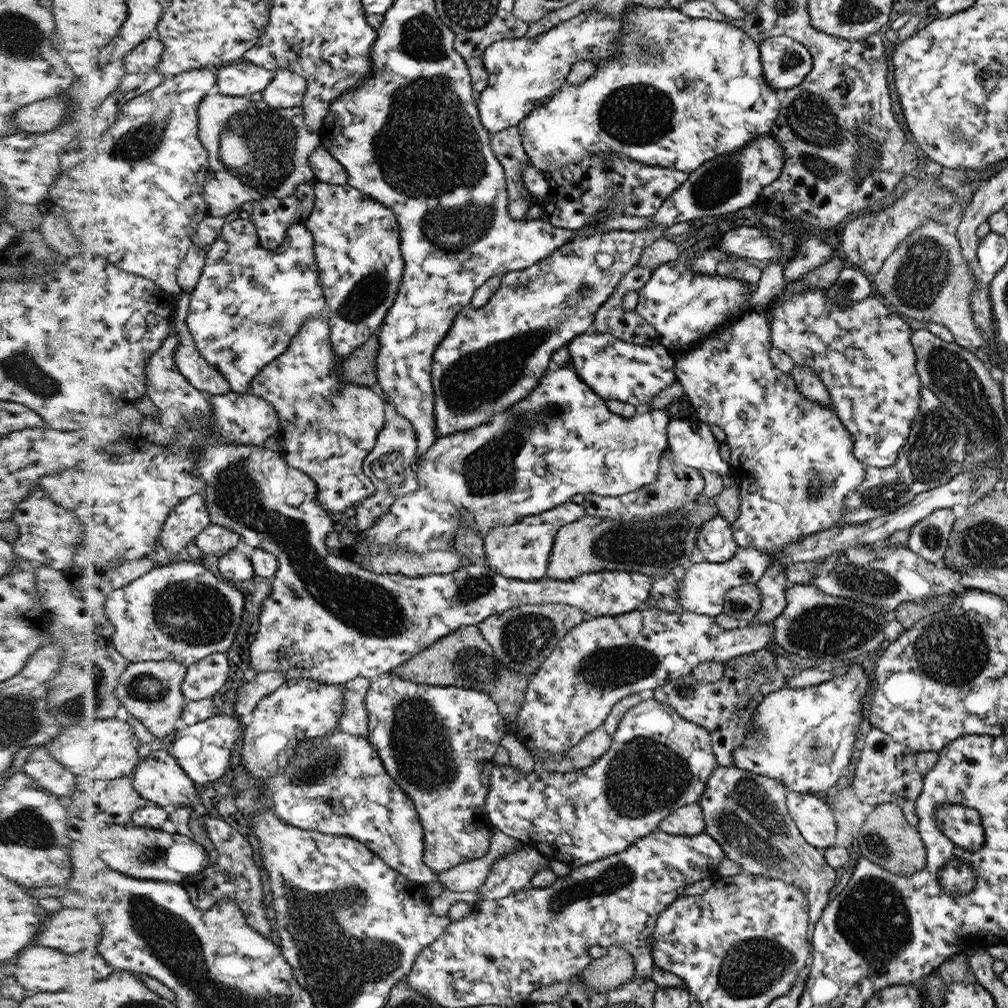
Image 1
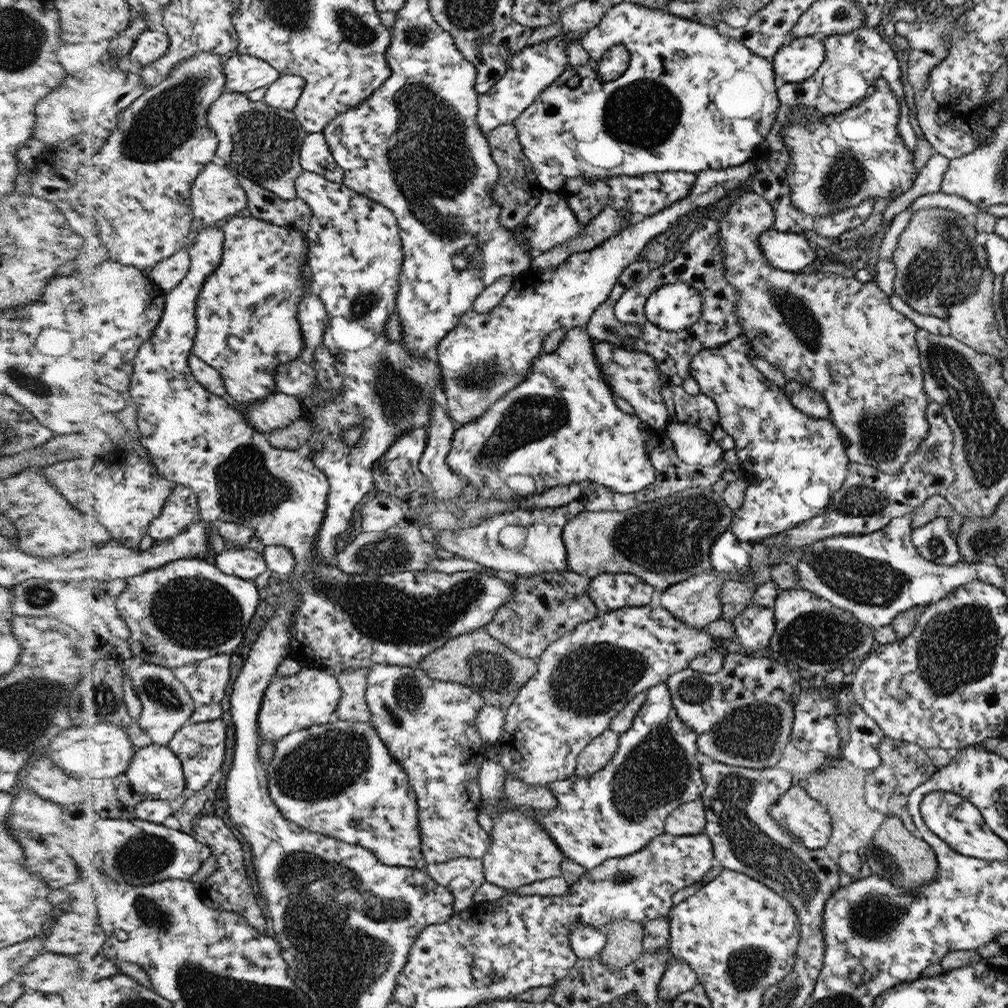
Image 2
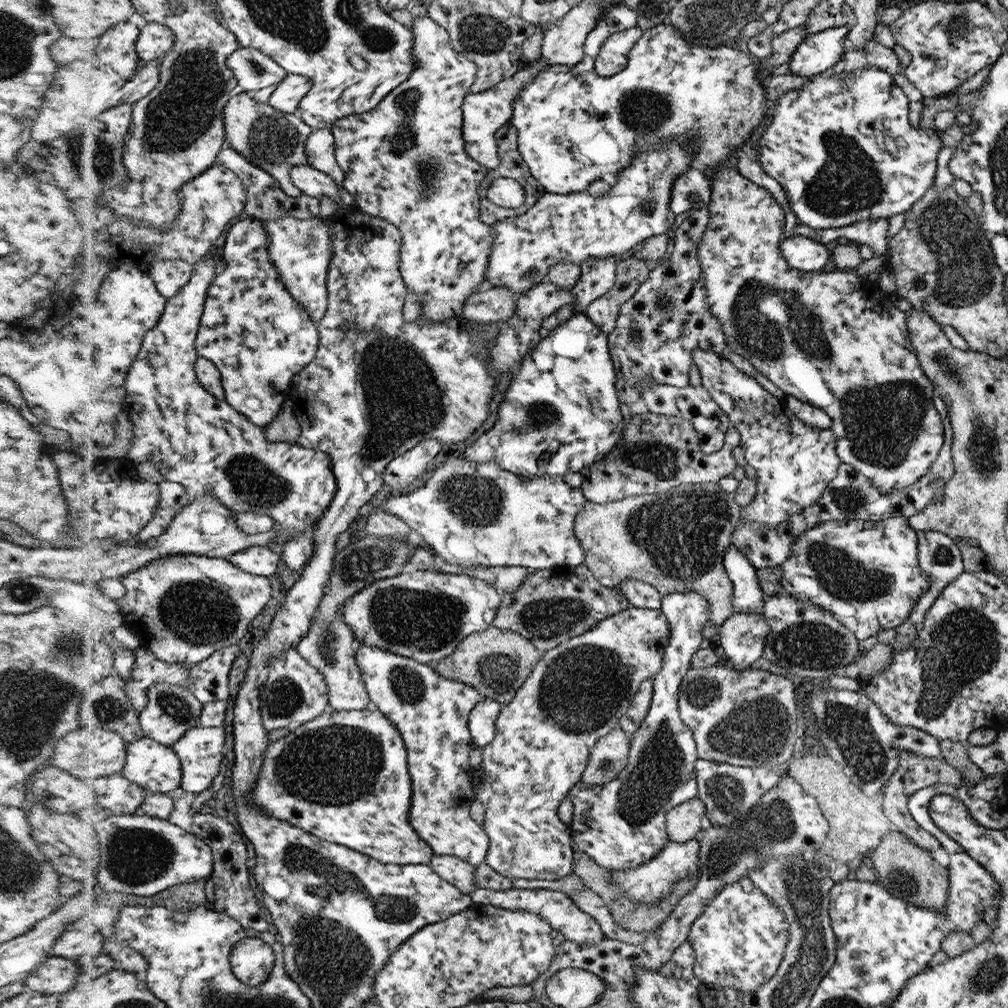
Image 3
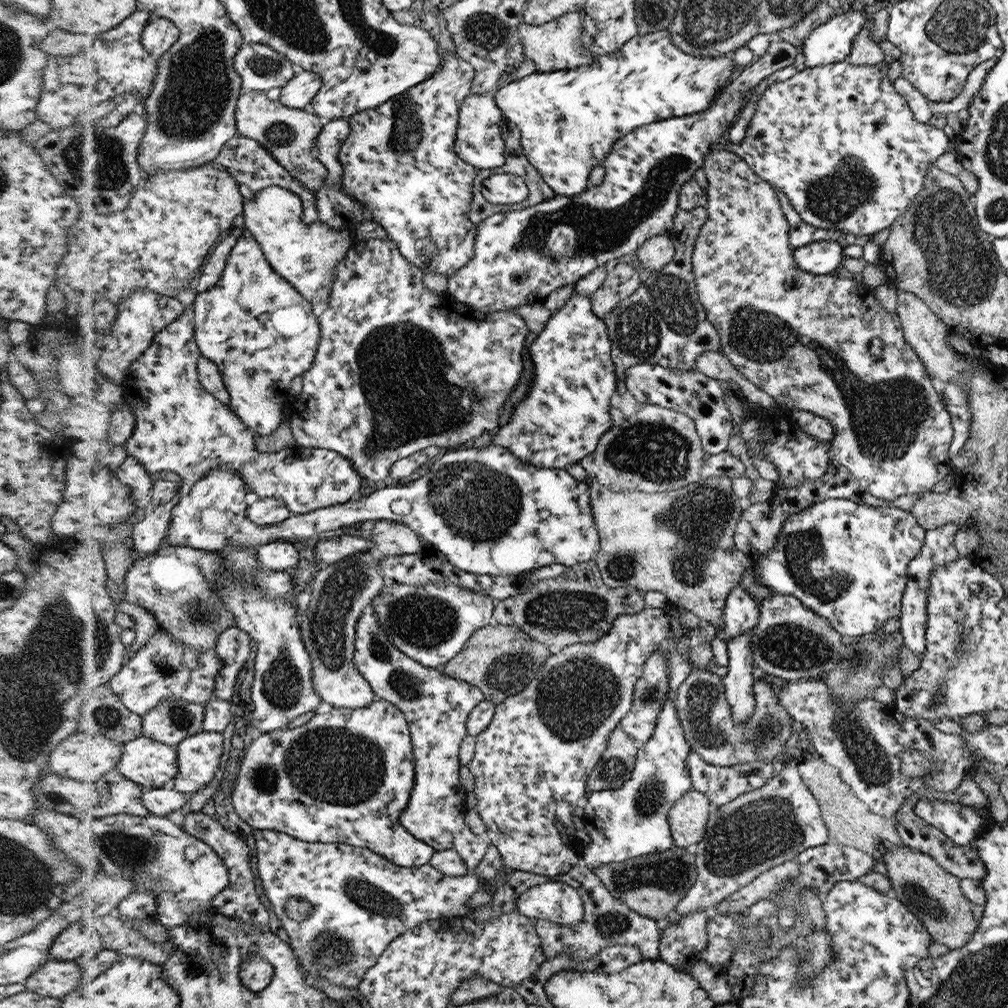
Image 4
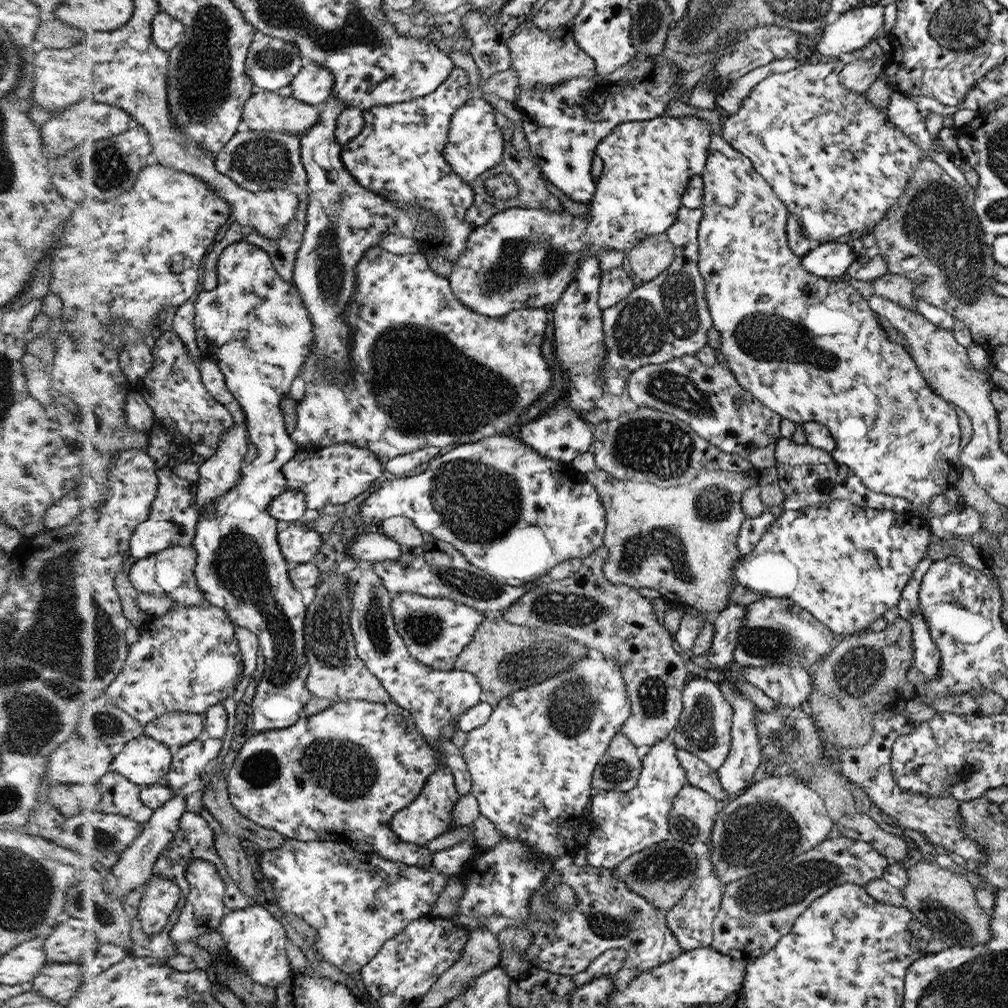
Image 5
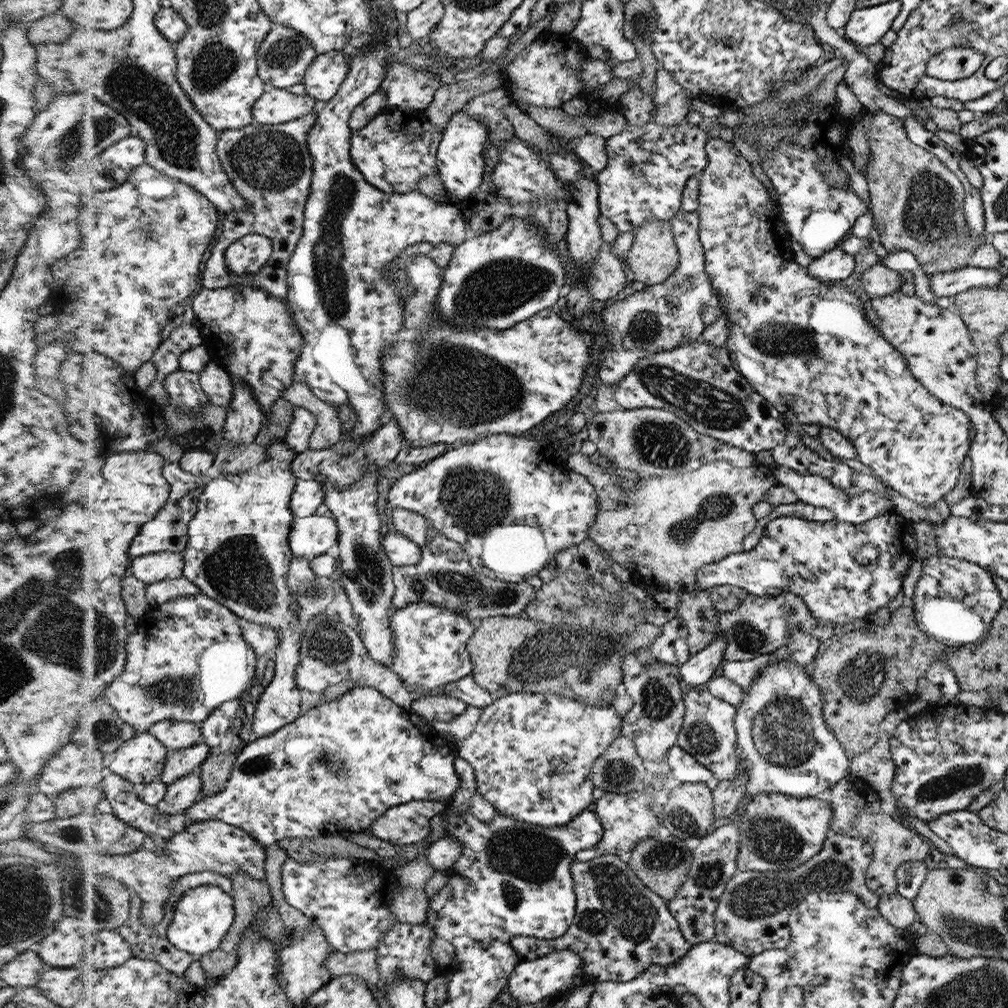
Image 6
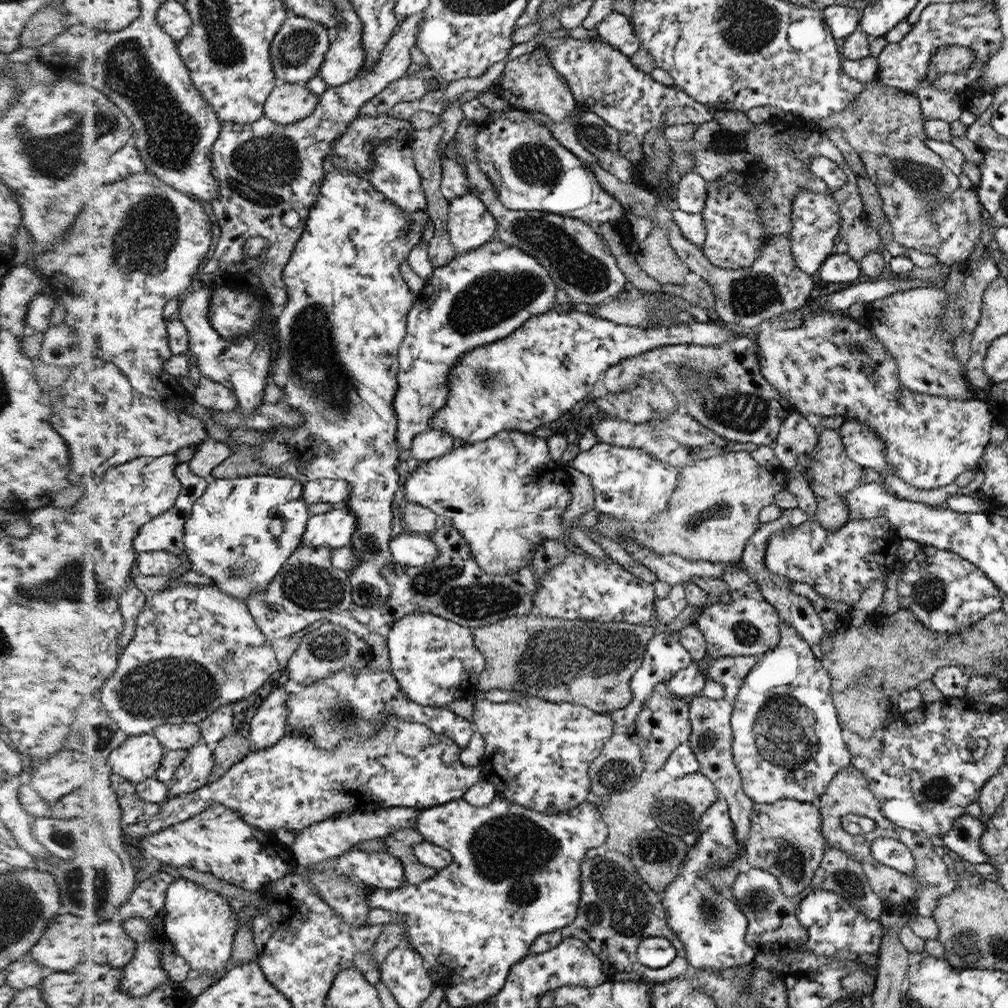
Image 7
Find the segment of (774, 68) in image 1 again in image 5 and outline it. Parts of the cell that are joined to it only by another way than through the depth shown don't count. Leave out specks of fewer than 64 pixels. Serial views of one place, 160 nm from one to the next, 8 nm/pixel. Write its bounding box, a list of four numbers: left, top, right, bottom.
[815,7,884,56]

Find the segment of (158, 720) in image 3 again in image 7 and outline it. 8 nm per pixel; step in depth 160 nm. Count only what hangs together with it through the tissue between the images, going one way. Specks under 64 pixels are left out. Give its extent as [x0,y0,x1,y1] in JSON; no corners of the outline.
[154,723,203,751]

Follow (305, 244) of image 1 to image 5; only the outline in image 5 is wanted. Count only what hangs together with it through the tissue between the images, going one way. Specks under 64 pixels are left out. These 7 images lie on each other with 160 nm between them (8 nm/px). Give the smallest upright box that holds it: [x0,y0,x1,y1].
[194,241,317,733]

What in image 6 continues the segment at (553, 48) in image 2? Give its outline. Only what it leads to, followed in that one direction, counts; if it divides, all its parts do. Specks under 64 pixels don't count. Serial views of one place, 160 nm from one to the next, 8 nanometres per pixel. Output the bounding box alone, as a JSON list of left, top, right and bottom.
[438,108,488,206]

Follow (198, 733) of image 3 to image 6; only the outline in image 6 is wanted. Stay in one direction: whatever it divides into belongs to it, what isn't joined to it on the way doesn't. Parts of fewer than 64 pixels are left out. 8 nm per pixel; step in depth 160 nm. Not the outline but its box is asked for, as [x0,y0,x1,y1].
[160,743,212,785]

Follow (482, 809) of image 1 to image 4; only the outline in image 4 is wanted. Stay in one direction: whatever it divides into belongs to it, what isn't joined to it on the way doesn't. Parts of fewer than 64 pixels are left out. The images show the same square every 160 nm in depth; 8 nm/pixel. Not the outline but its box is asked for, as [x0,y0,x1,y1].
[355,606,489,871]

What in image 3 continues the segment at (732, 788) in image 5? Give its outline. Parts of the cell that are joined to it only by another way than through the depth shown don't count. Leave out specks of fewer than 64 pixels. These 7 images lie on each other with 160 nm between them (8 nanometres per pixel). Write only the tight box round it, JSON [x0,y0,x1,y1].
[715,613,770,670]

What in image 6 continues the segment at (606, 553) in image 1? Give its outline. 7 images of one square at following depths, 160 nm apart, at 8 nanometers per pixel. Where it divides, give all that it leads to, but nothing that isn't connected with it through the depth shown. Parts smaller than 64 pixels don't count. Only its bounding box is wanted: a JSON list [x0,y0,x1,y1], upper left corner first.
[568,453,777,593]

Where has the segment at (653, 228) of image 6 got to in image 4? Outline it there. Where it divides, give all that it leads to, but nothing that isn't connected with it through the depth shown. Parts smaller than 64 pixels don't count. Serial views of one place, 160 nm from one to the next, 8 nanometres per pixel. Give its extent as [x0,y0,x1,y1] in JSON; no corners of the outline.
[638,234,675,274]

